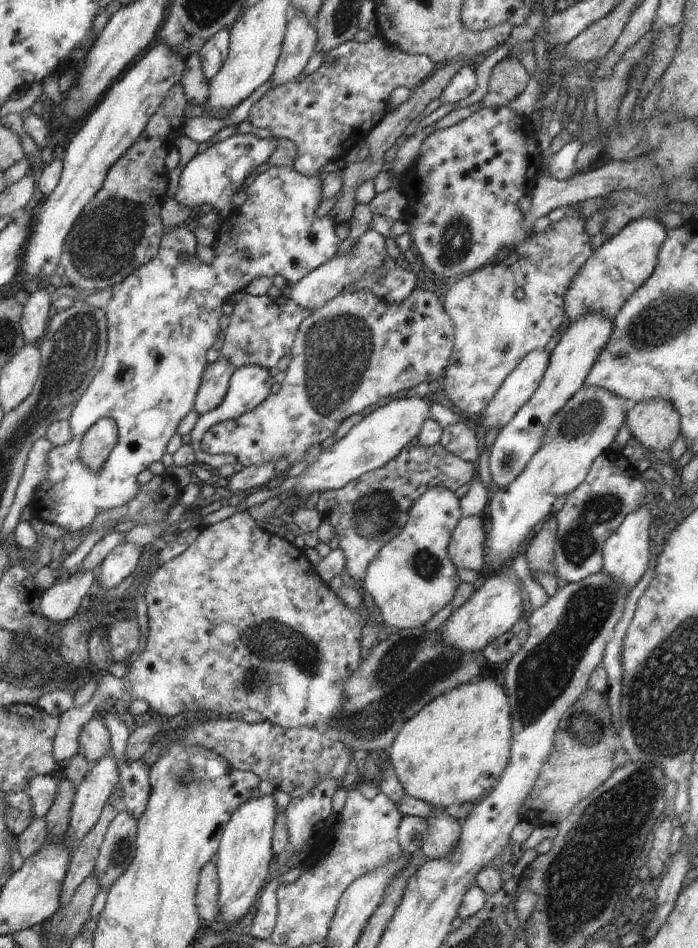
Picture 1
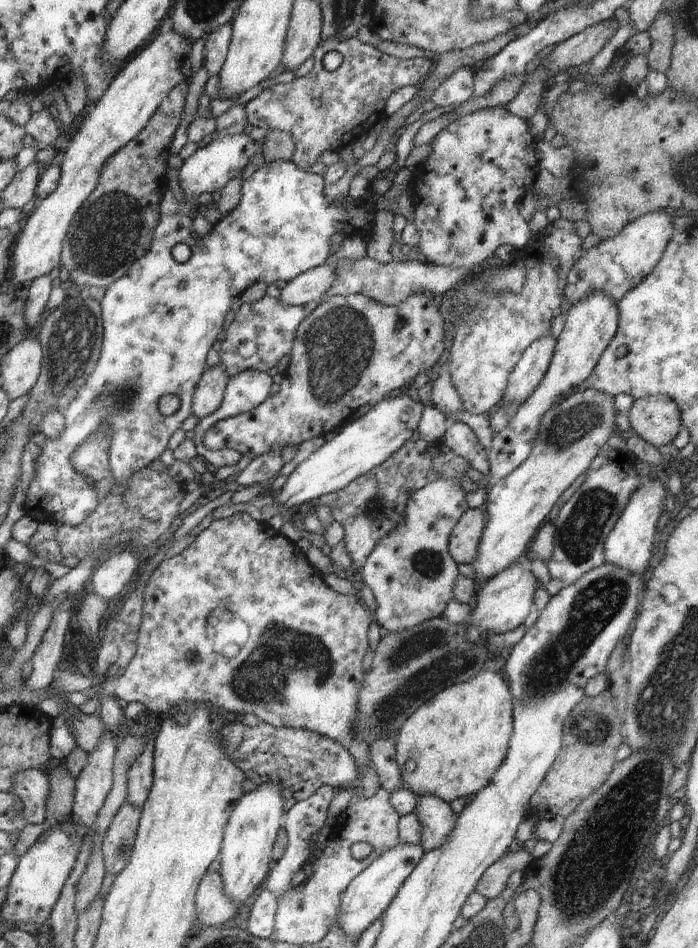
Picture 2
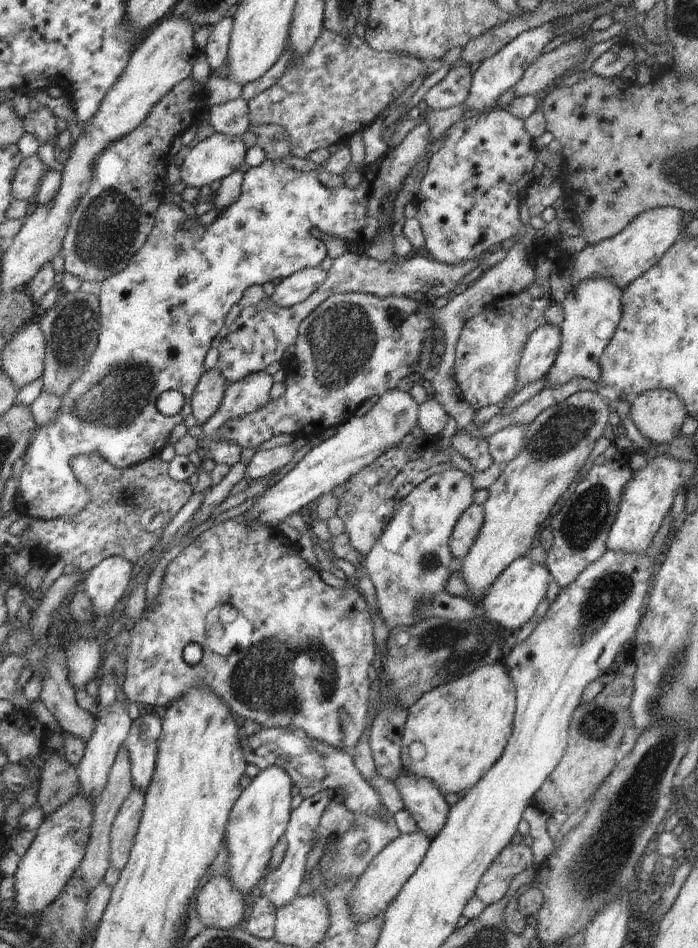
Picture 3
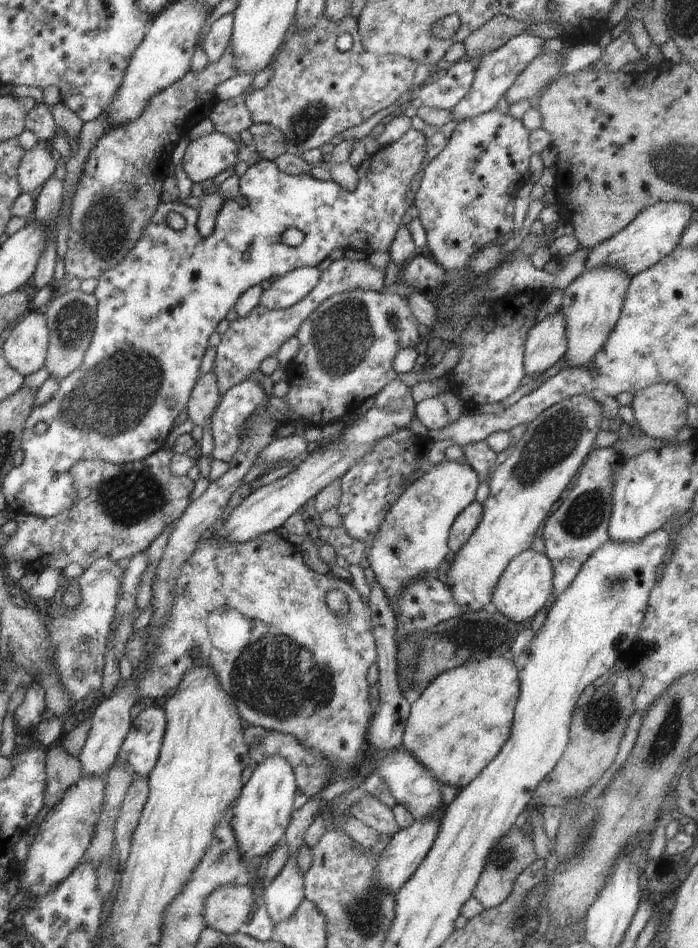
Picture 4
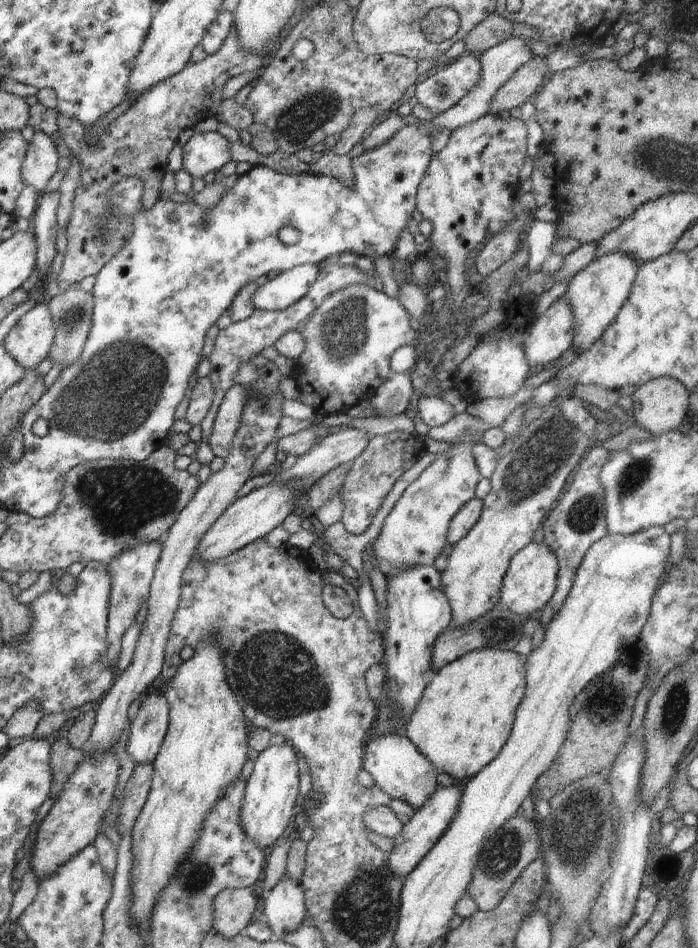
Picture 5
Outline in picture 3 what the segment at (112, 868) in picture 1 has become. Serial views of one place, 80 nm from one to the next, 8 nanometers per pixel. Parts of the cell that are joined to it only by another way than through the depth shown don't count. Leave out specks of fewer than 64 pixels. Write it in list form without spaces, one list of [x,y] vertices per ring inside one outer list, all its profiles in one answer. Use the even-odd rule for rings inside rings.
[[[132,788],[128,798],[124,800],[110,832],[110,865],[118,870],[126,867],[134,838],[142,817],[146,802],[146,792]]]

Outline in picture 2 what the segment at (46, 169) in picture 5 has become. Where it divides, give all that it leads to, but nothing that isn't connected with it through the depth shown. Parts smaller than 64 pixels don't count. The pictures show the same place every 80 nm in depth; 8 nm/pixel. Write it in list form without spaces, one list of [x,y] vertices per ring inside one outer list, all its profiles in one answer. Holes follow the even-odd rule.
[[[36,162],[16,173],[11,184],[2,192],[2,206],[29,209],[37,201],[36,190],[40,182],[40,172]]]

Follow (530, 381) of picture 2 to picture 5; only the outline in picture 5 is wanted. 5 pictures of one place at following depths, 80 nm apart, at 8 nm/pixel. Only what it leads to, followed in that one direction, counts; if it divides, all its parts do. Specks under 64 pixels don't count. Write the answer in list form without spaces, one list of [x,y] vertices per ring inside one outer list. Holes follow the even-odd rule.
[[[565,294],[533,321],[524,340],[525,357],[531,369],[542,369],[573,346],[573,322]]]

